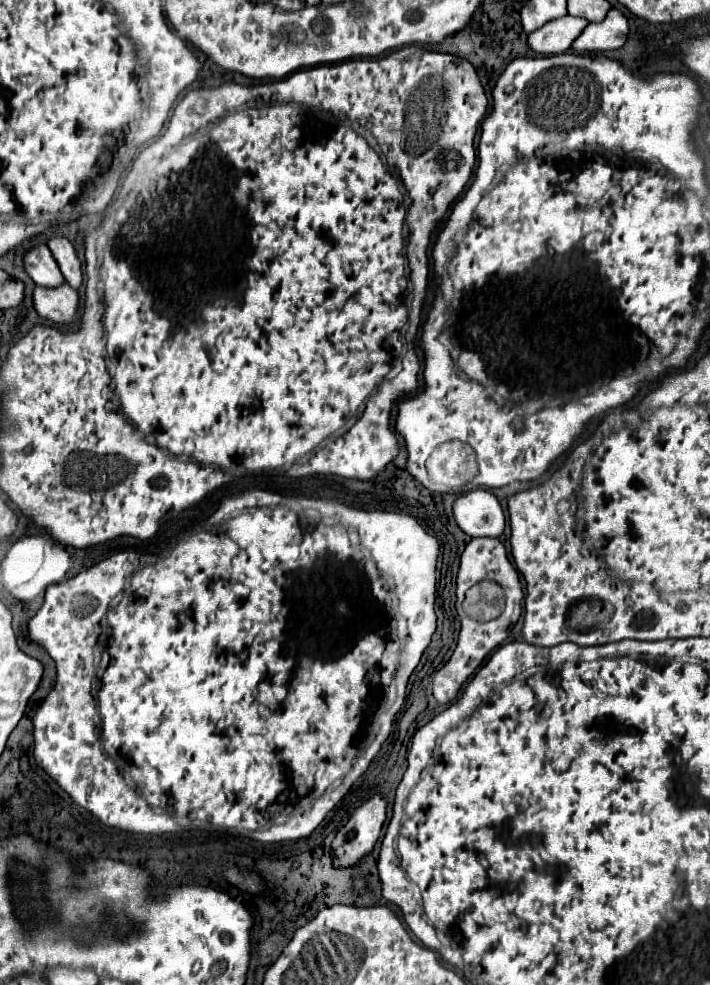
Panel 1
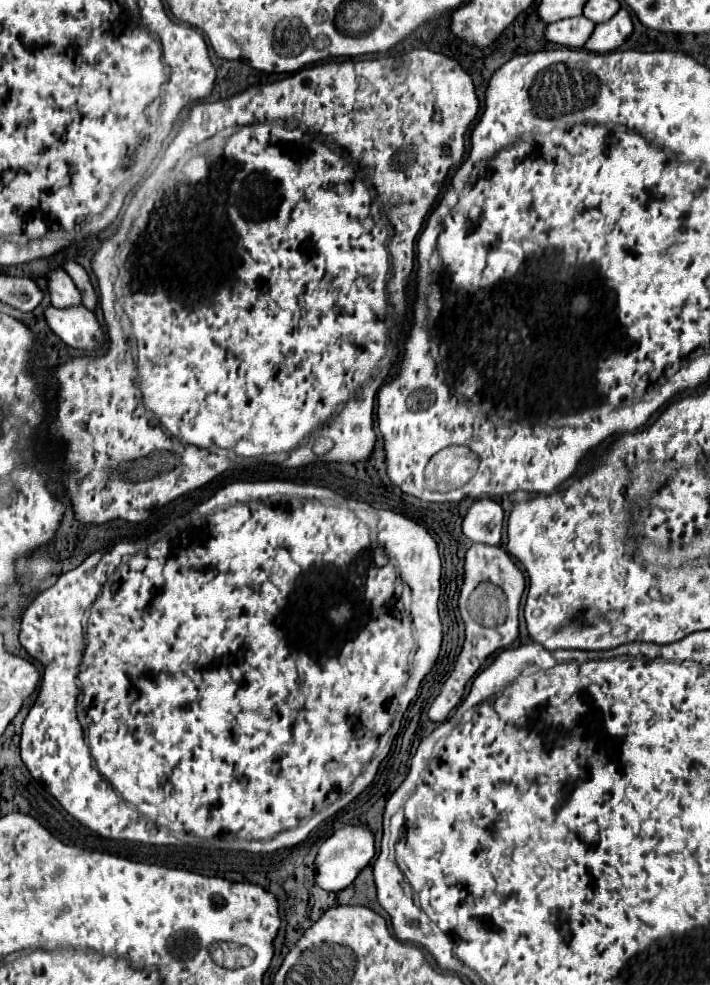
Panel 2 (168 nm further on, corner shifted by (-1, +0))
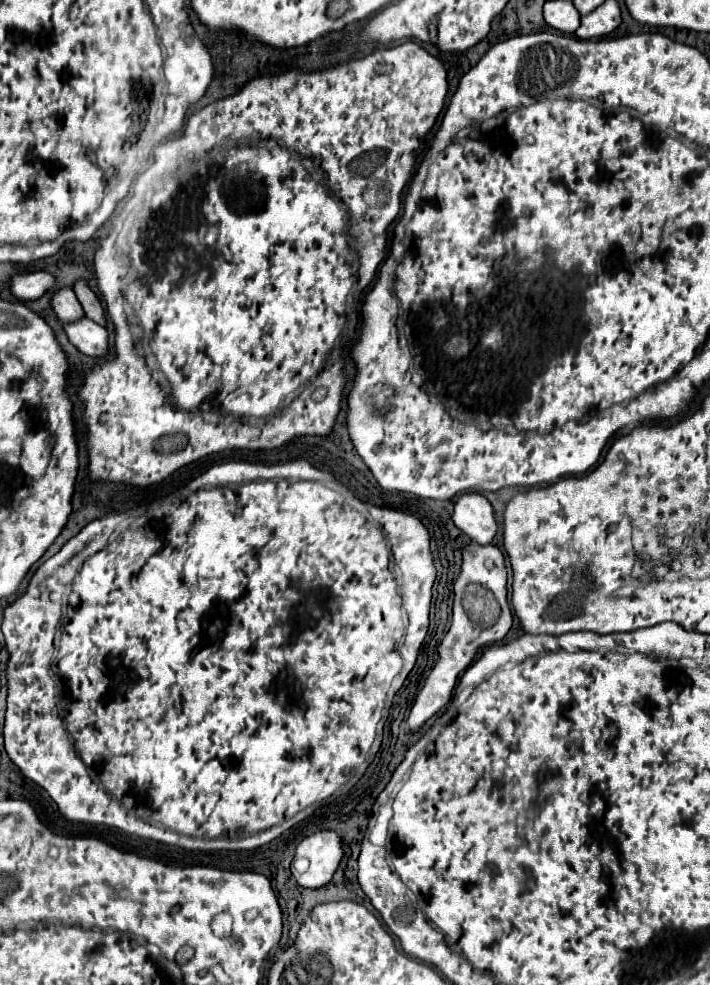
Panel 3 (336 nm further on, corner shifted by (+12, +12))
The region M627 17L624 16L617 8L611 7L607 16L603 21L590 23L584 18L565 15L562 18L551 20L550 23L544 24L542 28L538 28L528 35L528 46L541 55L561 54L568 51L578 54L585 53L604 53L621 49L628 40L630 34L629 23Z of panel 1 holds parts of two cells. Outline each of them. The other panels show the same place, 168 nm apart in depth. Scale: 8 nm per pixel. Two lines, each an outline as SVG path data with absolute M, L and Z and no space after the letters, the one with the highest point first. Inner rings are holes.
M611 7L603 21L587 25L573 42L572 52L608 54L609 51L621 49L630 34L627 19L617 8Z
M565 15L551 20L528 35L528 46L541 55L554 55L572 51L572 45L590 24L584 18Z

